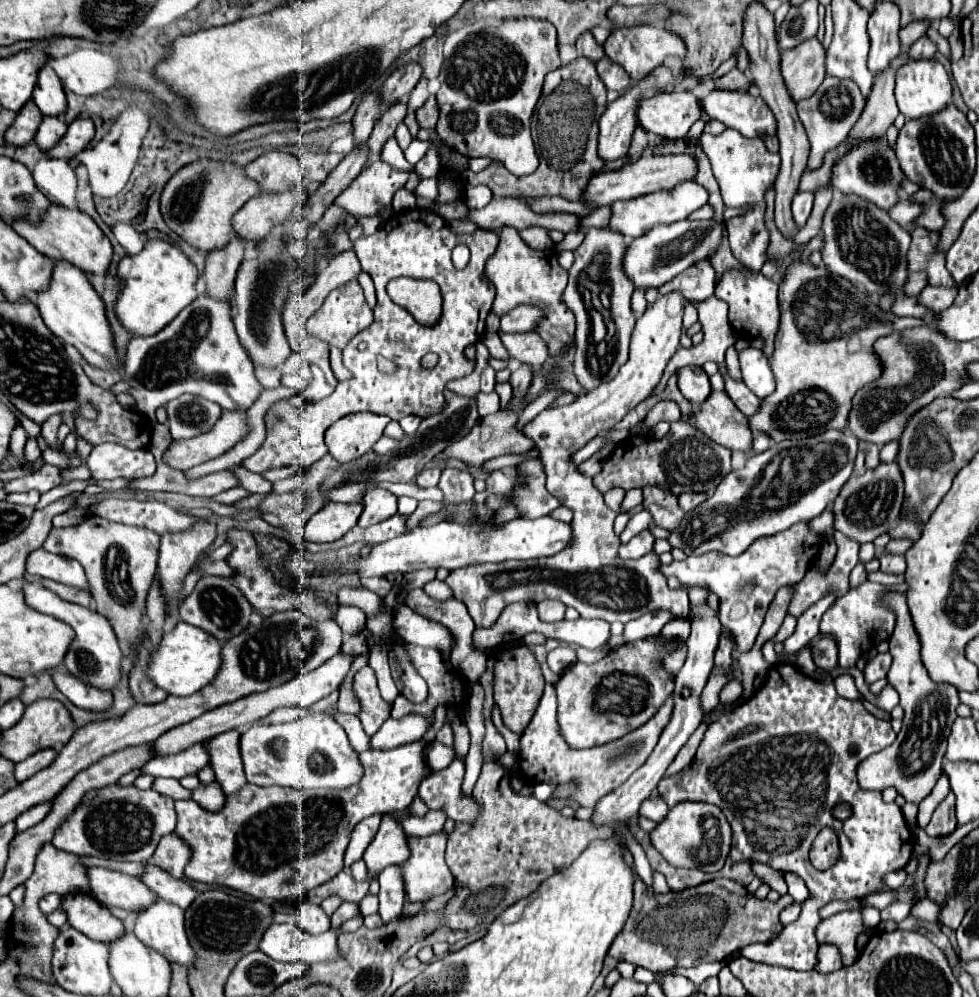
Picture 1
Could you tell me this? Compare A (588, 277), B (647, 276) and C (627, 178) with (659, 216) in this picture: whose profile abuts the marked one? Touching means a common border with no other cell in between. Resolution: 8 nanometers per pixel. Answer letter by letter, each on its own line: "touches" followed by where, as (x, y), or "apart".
A: touches (619, 232)
B: touches (659, 225)
C: touches (653, 192)

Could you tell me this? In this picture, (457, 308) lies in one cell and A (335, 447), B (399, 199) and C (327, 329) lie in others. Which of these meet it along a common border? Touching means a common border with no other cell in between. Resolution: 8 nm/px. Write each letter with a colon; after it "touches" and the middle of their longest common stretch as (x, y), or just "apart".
A: touches (349, 414)
B: touches (405, 210)
C: touches (361, 330)

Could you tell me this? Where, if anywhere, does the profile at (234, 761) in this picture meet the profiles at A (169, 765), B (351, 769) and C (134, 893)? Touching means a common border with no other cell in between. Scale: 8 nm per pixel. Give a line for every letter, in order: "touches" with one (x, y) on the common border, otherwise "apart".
A: touches (207, 752)
B: touches (241, 758)
C: apart

